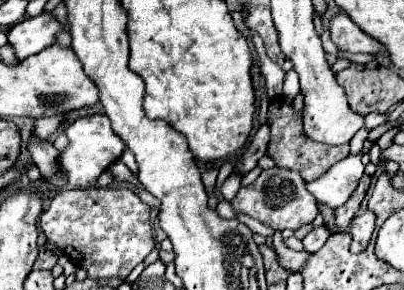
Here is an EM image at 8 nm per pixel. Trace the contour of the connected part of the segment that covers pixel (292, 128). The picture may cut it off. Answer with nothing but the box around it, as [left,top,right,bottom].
[266,97,350,181]

